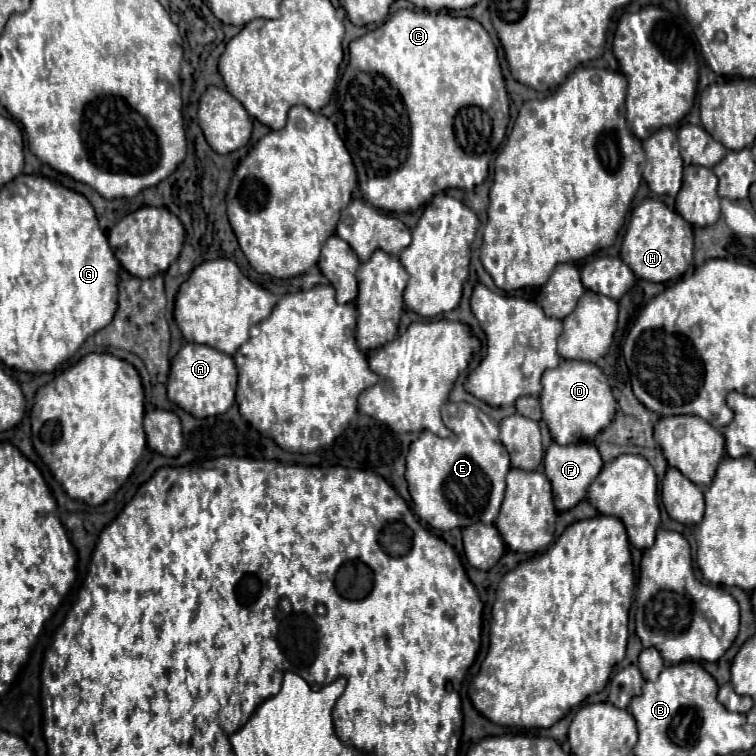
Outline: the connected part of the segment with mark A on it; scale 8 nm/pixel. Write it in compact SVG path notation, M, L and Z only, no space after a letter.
M186 343L172 361L168 377L168 397L190 415L204 419L226 413L234 405L236 383L238 383L238 371L230 355L216 351L208 345Z

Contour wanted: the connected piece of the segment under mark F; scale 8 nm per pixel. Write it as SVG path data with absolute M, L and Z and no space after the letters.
M580 441L572 445L558 445L552 443L546 449L544 457L544 473L552 483L552 493L554 493L554 505L558 511L568 511L576 503L580 503L586 497L586 491L592 483L592 479L600 473L602 469L602 457L592 441Z

